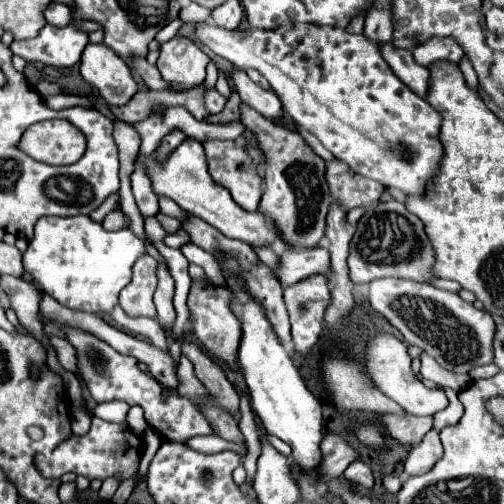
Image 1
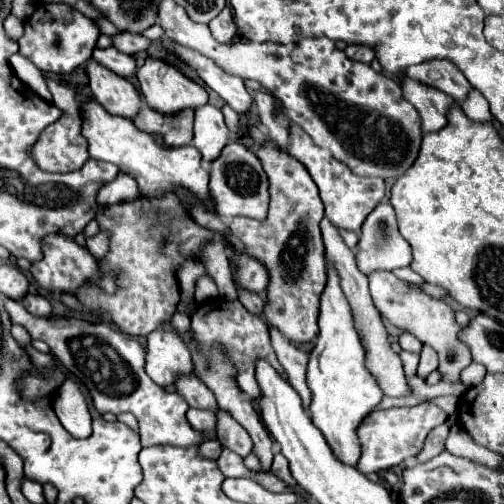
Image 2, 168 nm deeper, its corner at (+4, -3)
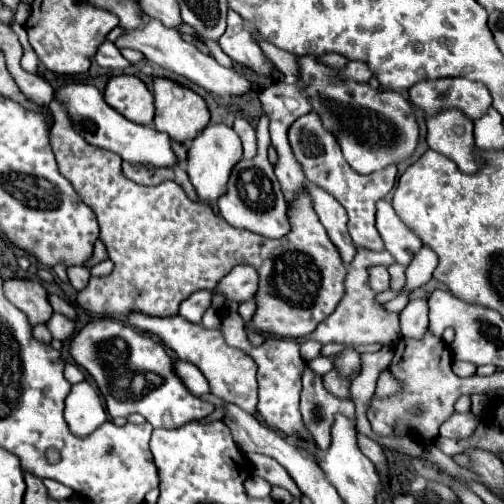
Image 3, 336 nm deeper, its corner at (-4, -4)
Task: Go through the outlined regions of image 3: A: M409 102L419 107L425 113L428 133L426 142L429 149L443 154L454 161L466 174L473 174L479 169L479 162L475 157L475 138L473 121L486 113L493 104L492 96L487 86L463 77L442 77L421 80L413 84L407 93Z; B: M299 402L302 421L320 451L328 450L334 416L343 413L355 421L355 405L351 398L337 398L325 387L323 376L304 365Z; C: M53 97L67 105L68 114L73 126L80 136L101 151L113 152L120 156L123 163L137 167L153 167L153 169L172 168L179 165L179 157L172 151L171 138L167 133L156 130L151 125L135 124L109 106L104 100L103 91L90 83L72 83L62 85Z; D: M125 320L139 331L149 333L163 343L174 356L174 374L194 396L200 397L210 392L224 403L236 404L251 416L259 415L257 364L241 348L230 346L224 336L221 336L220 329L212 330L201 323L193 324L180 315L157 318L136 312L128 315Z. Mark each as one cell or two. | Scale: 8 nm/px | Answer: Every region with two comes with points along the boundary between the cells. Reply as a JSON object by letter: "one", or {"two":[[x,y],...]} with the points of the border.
{"A":{"two":[[425,115],[445,110],[448,107],[457,107],[472,121]]},"B":"one","C":"one","D":{"two":[[174,358],[184,359],[192,363],[207,381],[210,391]]}}

